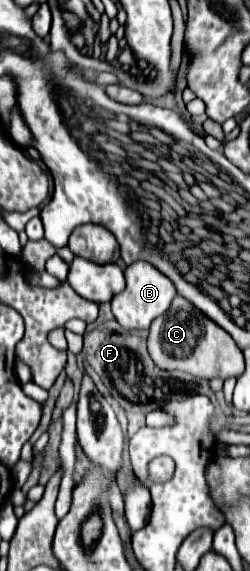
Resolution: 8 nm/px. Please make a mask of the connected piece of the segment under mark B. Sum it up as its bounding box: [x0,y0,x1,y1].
[111,261,177,329]

